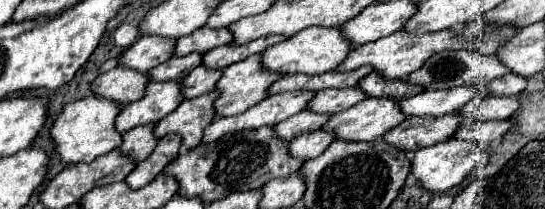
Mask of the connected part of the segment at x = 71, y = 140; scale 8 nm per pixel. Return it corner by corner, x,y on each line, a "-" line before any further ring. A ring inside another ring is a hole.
96,95
68,103
52,127
52,139
56,143
56,151
60,153
62,161
90,163
96,157
118,149
122,143
122,133
116,131
114,121
120,111
122,111
120,103
104,97
96,97

